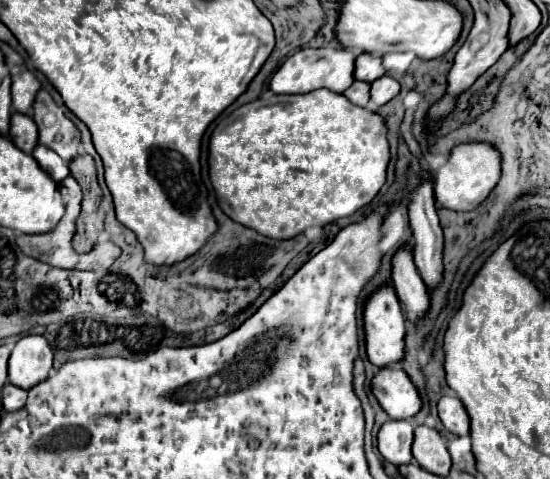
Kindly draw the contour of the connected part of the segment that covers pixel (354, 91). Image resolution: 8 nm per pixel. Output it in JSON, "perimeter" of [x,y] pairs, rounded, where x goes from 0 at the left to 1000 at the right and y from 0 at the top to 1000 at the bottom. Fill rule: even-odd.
{"perimeter":[[[645,169],[635,190],[627,190],[624,198],[635,203],[635,211],[642,211],[642,219],[653,219],[653,223],[664,223],[671,215],[671,186],[675,186],[675,173],[667,169]]]}

